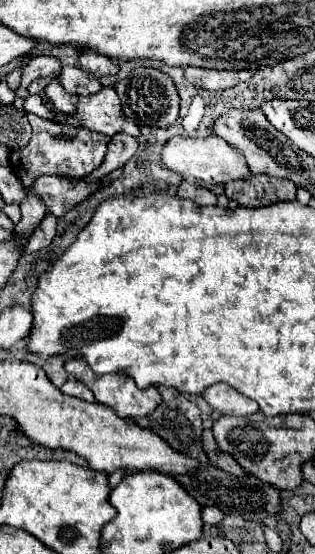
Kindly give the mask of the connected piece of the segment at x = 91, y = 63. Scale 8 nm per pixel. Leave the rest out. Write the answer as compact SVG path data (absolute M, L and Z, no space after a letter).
M84 50L82 52L82 56L80 56L80 68L96 74L98 78L102 78L102 76L114 76L120 70L116 66L116 62L112 62L110 58L106 58L106 56L98 54L98 52L92 52L92 50Z

